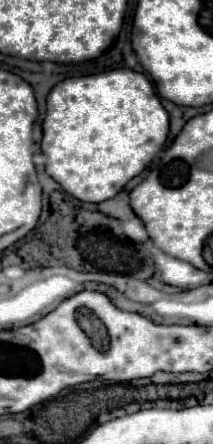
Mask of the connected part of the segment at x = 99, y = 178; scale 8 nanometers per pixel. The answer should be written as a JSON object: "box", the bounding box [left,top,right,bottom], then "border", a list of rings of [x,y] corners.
{"box":[41,68,169,204],"border":[[[119,68],[93,76],[67,78],[49,92],[41,150],[47,156],[47,174],[59,182],[65,192],[77,200],[99,204],[113,198],[131,178],[143,172],[165,144],[167,134],[169,114],[161,106],[147,76],[129,68]]]}

